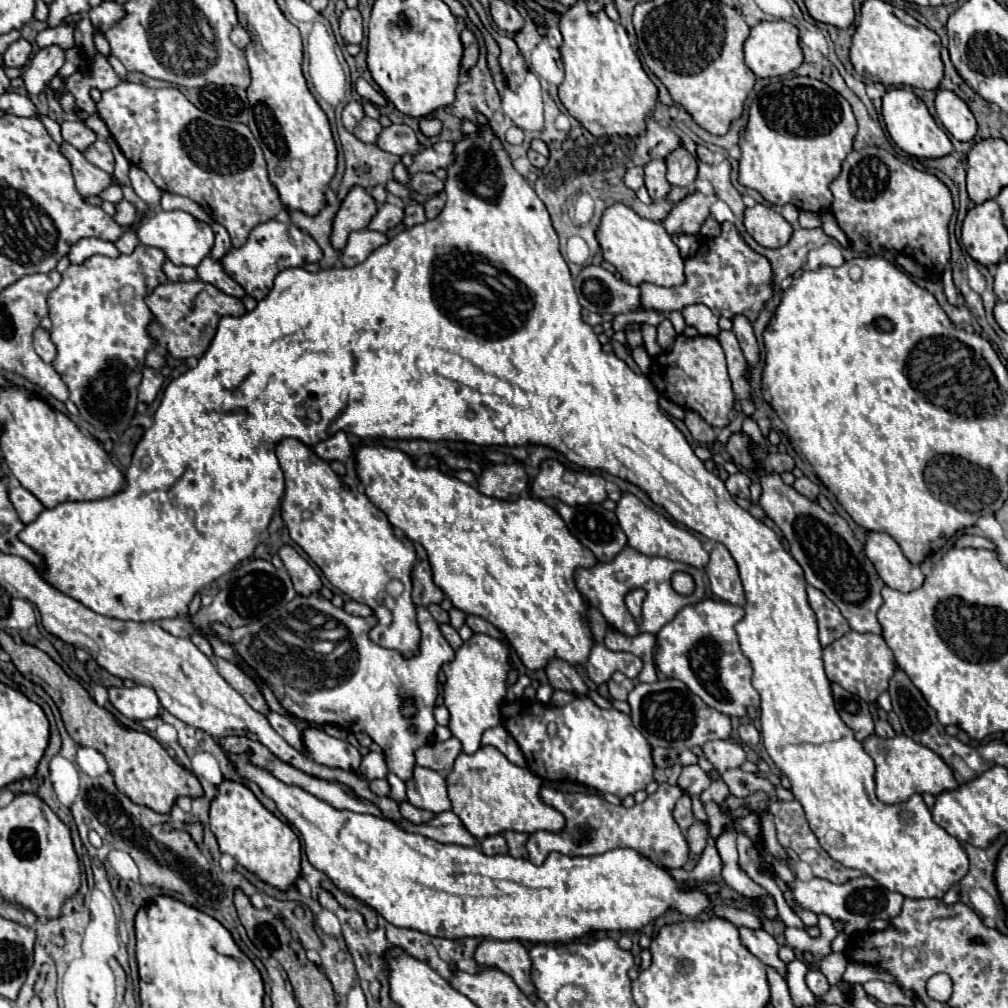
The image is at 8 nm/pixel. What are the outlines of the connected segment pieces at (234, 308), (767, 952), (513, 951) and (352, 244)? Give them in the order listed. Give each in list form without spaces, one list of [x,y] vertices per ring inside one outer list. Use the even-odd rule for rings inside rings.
[[[202,280],[160,284],[144,298],[144,302],[154,316],[154,320],[148,326],[152,340],[158,346],[166,348],[170,356],[180,358],[180,360],[190,358],[190,356],[200,358],[206,352],[206,348],[210,346],[216,334],[216,326],[220,318],[246,314],[246,308],[240,298],[228,296],[216,286],[210,286],[208,282],[202,282]]]
[[[740,928],[740,938],[742,944],[766,966],[774,968],[784,980],[788,976],[788,968],[786,964],[778,958],[778,942],[764,930],[748,930],[748,928]]]
[[[486,938],[478,944],[474,960],[482,962],[482,966],[498,966],[528,998],[534,998],[534,990],[530,990],[530,956],[518,940],[502,942]]]
[[[356,230],[348,236],[348,242],[342,250],[342,266],[356,266],[360,262],[364,262],[376,248],[380,248],[382,244],[386,244],[388,238],[386,234],[380,232],[372,232],[372,230]]]

